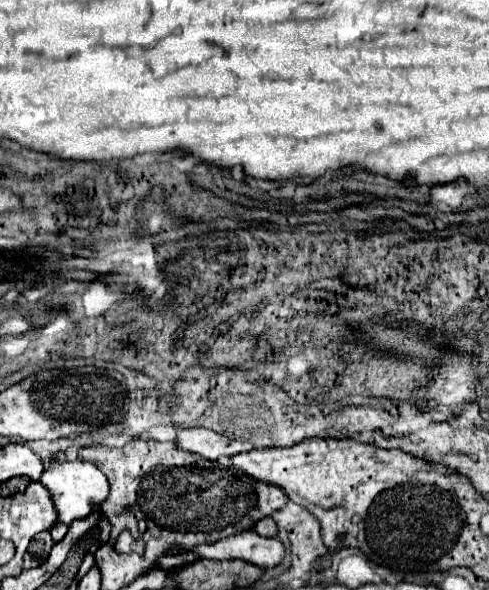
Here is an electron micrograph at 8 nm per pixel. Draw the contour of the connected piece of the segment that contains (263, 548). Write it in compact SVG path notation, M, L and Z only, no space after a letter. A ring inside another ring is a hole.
M243 531L213 545L201 545L193 553L205 559L243 559L261 569L277 567L283 561L285 547L277 537L261 537L255 531Z

